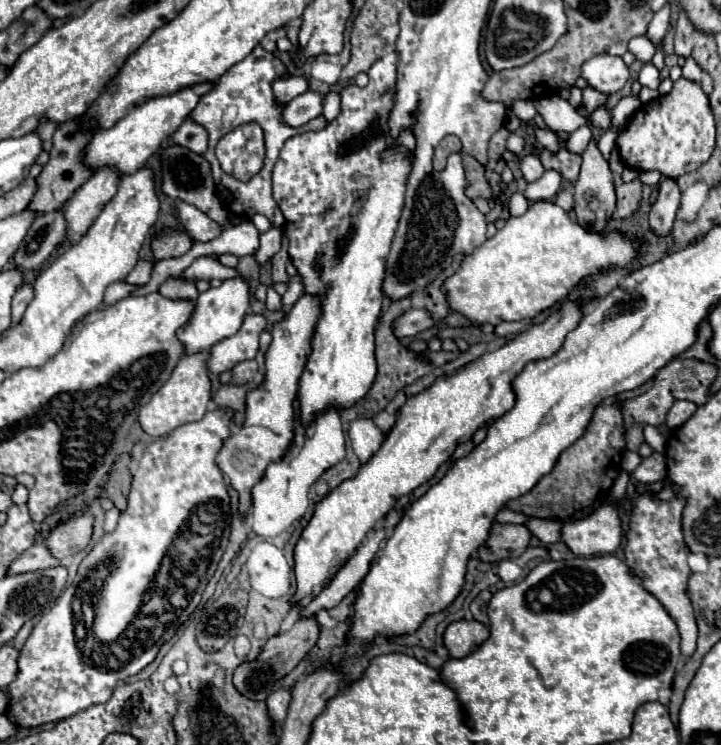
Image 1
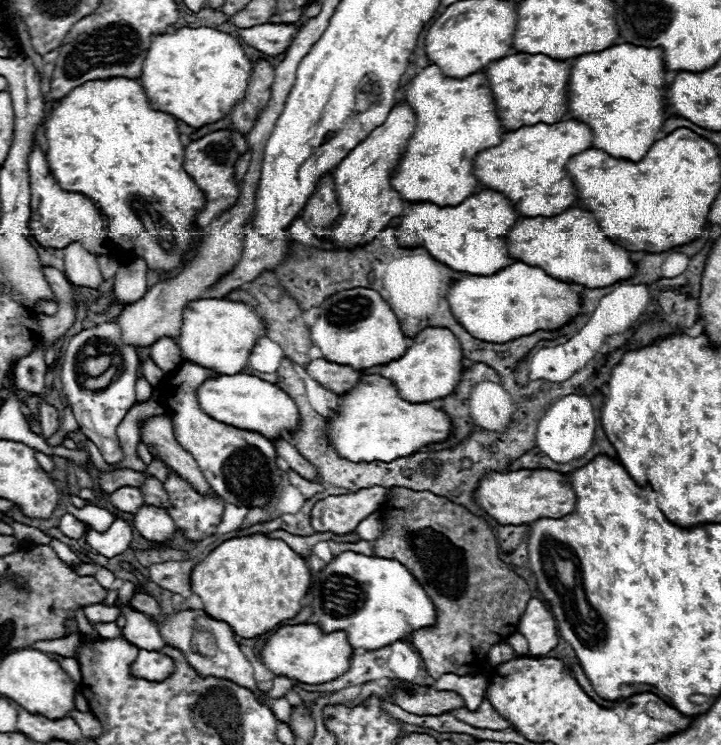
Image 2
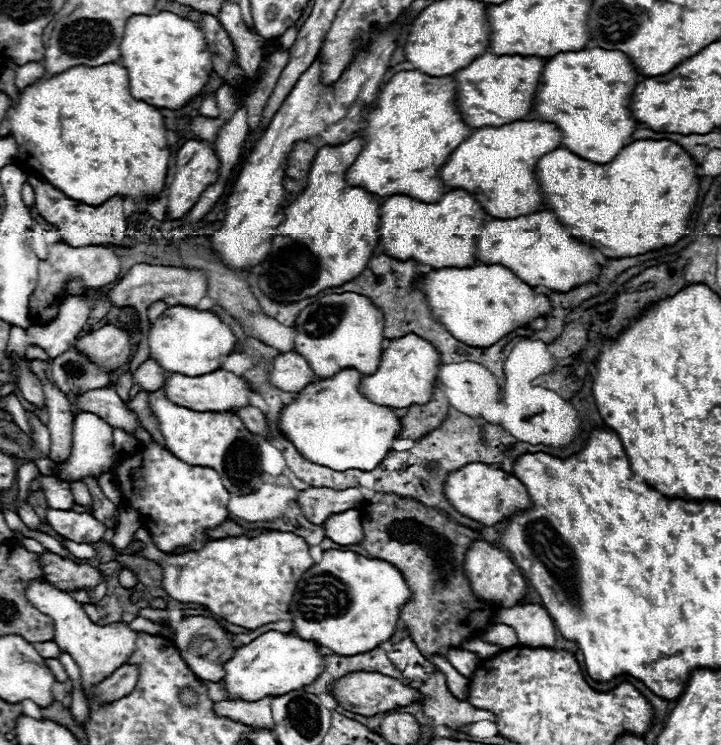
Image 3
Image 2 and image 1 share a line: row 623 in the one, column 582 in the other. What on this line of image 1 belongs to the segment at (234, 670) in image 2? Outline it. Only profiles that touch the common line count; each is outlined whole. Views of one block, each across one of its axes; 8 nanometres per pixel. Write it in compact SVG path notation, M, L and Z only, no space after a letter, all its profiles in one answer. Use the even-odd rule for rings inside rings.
M594 138L584 150L582 160L582 170L574 184L574 212L582 226L592 222L594 230L600 232L616 208L614 184L610 180L608 160L598 150Z

